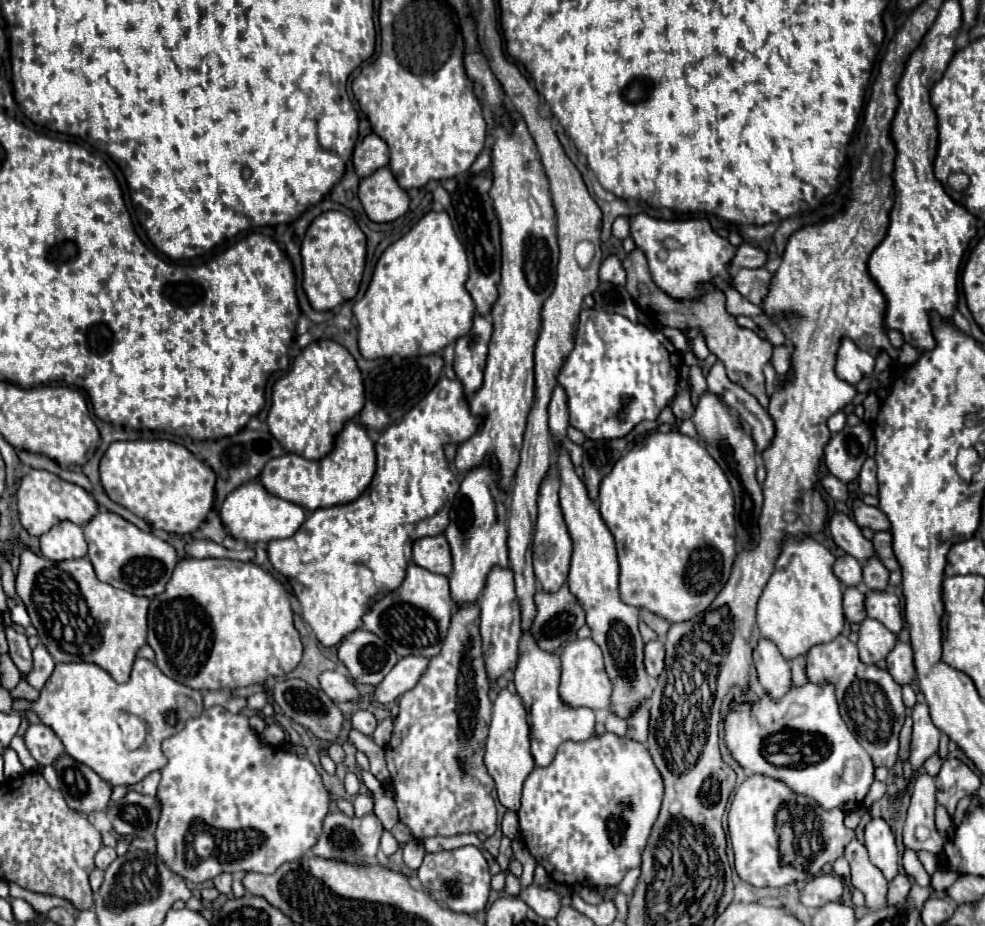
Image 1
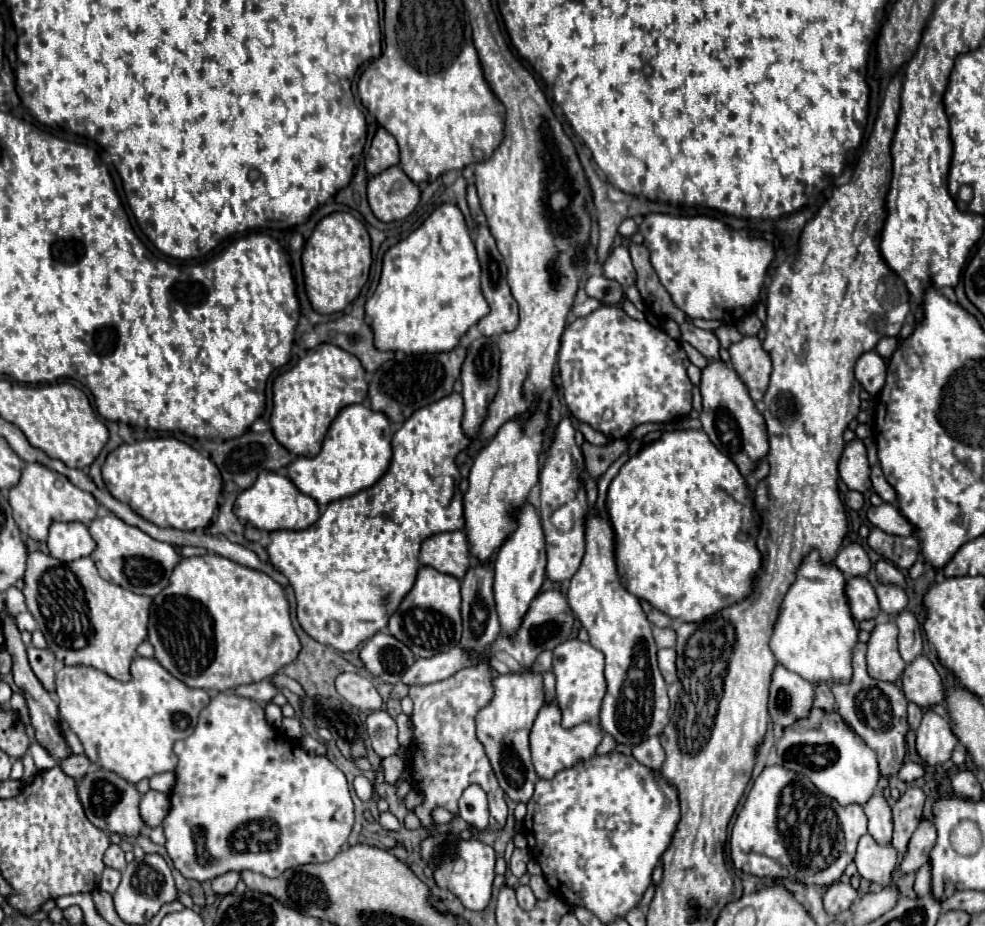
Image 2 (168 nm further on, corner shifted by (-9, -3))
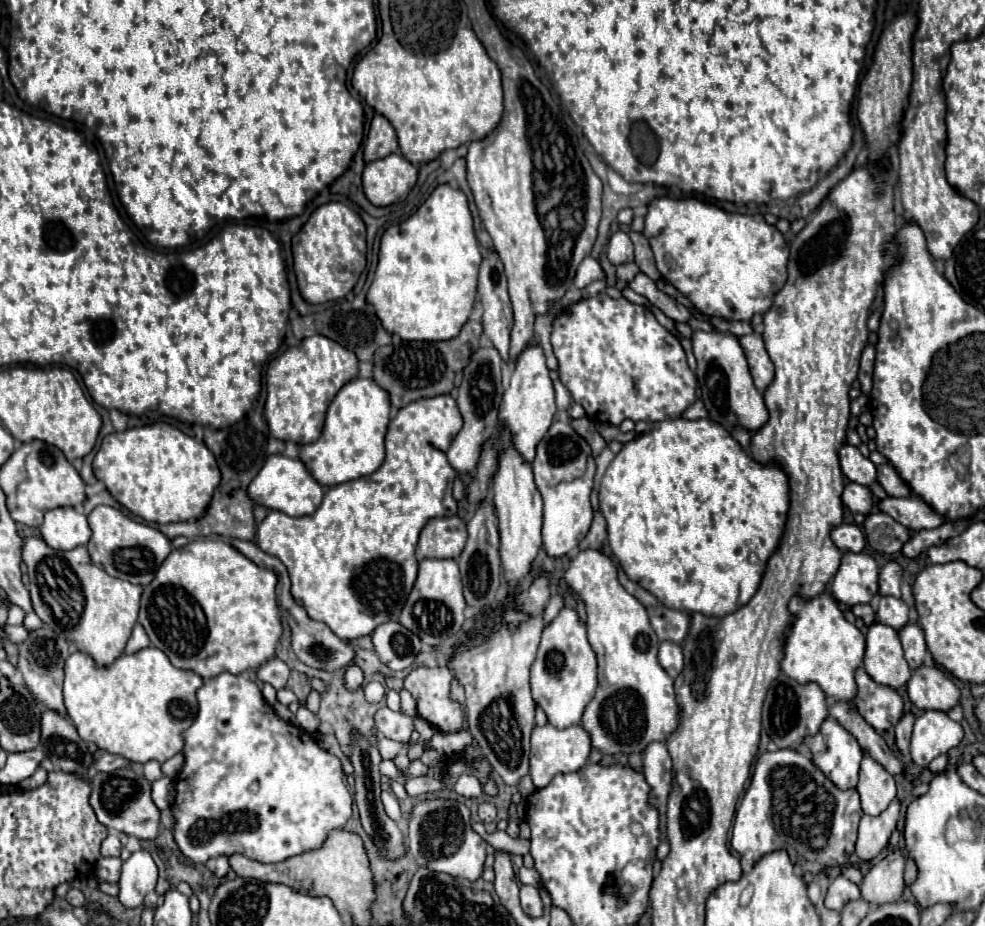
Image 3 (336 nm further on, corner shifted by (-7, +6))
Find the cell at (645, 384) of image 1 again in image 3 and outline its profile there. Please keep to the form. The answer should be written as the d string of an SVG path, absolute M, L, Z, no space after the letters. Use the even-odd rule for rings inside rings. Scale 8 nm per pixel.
M605 292L579 300L569 306L561 318L555 320L551 334L553 354L559 360L559 378L573 394L573 400L581 404L587 416L595 422L607 422L619 426L623 420L633 422L659 422L679 418L687 406L695 402L697 376L689 368L685 352L679 340L665 330L645 306L637 306L625 298L609 298Z

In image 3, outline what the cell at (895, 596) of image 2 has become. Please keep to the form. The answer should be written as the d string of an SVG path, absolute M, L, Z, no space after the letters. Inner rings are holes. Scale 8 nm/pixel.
M883 596L877 604L877 622L889 624L891 628L901 630L901 624L909 622L909 608L903 600L893 596Z

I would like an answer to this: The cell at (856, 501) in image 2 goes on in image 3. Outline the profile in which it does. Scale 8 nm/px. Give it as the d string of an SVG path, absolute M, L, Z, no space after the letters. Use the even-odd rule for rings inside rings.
M847 482L843 490L843 504L853 512L853 514L869 514L873 508L873 494L867 486Z

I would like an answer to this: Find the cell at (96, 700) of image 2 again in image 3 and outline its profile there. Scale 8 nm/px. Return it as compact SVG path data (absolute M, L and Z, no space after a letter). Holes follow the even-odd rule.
M147 646L135 654L123 654L109 666L95 666L93 658L85 652L73 652L65 662L65 682L63 682L63 698L65 708L75 724L79 736L85 742L95 742L101 750L125 756L135 764L145 764L149 760L165 762L183 750L183 732L191 726L197 714L197 698L195 692L201 688L201 678L195 672L175 668L165 652L159 648Z

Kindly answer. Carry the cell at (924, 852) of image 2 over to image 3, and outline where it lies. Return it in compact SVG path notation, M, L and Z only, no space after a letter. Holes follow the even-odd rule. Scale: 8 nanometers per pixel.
M889 852L879 862L871 866L861 884L861 898L869 904L887 904L897 902L903 894L903 868L905 852Z

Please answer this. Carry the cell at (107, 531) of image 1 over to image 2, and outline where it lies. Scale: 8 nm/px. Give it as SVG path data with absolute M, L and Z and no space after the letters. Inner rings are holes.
M115 515L93 519L93 523L89 525L89 531L97 543L97 549L91 553L91 557L99 569L99 575L105 581L111 581L137 595L149 595L149 597L159 595L169 585L171 571L181 559L169 543L155 541L141 529L127 525Z

